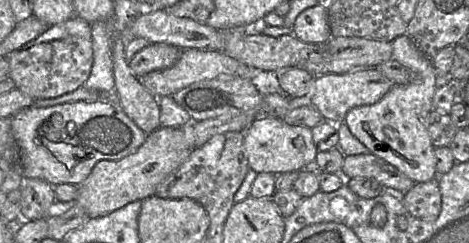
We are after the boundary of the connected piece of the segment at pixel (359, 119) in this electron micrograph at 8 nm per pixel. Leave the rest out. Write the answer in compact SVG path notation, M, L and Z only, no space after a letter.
M408 36L397 37L392 42L392 47L391 59L410 68L416 74L414 81L407 85L394 84L377 103L351 109L346 114L344 123L371 154L396 167L414 183L428 182L438 177L435 148L428 130L428 118L434 110L437 71L432 60Z

